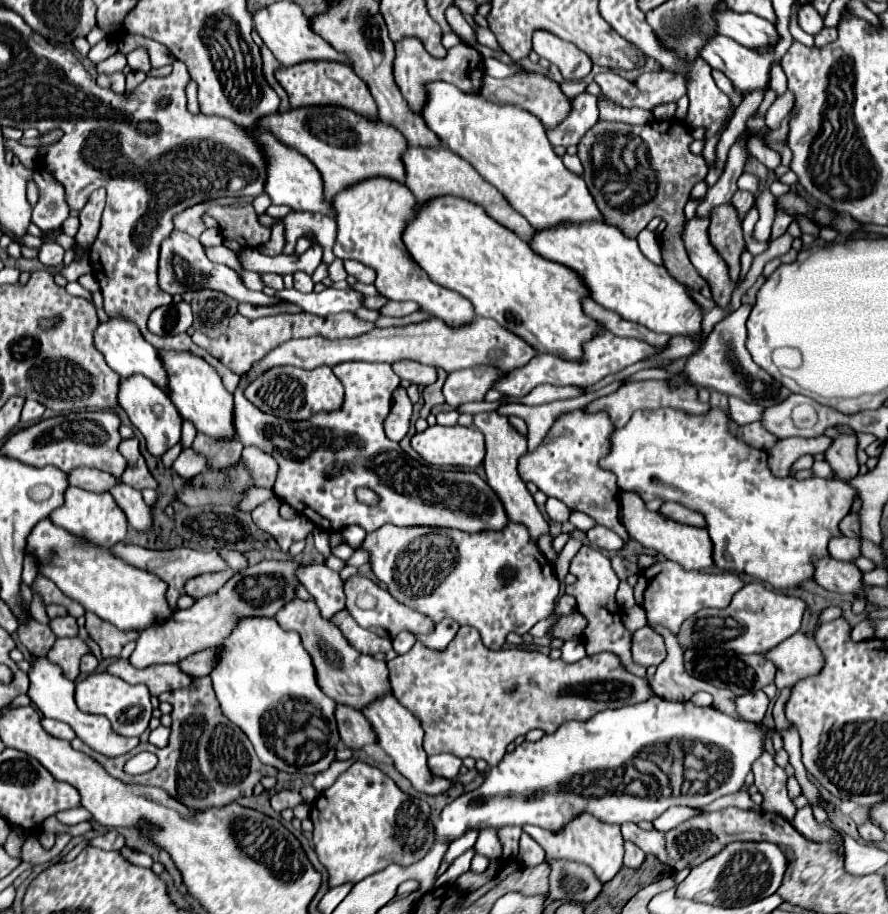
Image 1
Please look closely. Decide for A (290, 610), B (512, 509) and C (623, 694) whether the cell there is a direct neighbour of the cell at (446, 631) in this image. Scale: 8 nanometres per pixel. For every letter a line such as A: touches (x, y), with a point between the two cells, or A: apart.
A: apart
B: apart
C: touches (436, 648)

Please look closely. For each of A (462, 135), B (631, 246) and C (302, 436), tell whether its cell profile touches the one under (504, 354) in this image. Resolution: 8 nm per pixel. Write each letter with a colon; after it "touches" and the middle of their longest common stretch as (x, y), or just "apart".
A: apart
B: apart
C: touches (361, 361)

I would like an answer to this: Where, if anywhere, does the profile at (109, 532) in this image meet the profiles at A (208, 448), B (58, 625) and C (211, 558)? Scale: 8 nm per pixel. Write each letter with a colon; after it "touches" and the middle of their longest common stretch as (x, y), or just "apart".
A: apart
B: apart
C: touches (117, 542)

